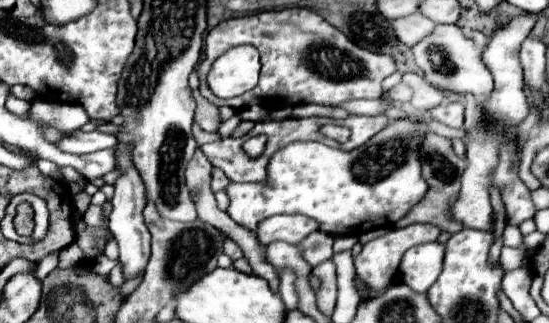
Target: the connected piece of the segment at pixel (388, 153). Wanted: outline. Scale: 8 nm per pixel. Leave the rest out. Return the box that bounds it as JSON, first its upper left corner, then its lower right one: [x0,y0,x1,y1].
[225,118,429,236]

